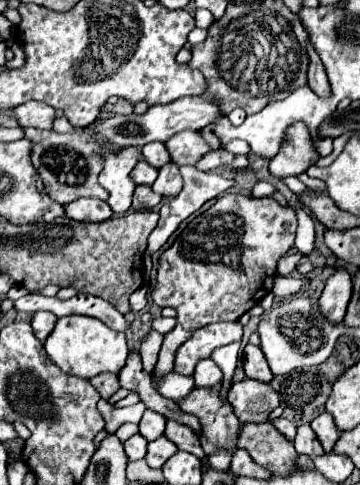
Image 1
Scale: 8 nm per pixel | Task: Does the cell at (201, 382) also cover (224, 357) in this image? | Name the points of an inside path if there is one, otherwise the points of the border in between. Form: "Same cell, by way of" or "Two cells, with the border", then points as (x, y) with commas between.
Two cells, with the border (211, 359), (213, 360), (213, 362), (215, 362), (215, 364), (218, 364), (219, 368), (222, 370), (223, 381), (221, 385)

